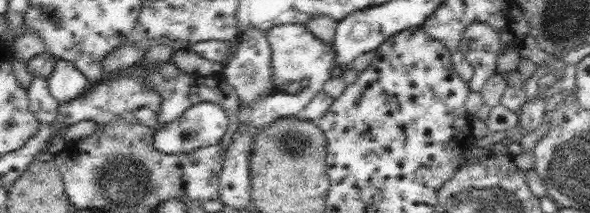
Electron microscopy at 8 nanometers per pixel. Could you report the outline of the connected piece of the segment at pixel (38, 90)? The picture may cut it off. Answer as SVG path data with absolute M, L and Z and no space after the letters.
M33 74L33 81L29 85L28 92L29 106L31 112L35 113L40 123L55 123L59 112L59 102L51 95L47 79L41 75Z

